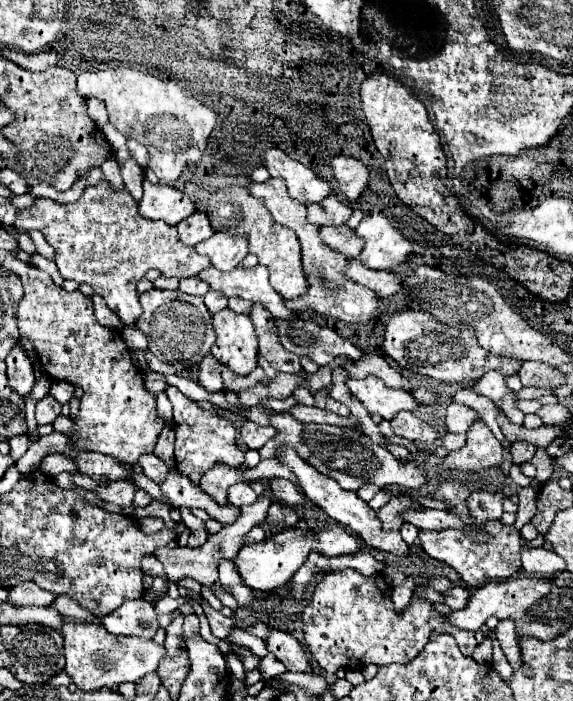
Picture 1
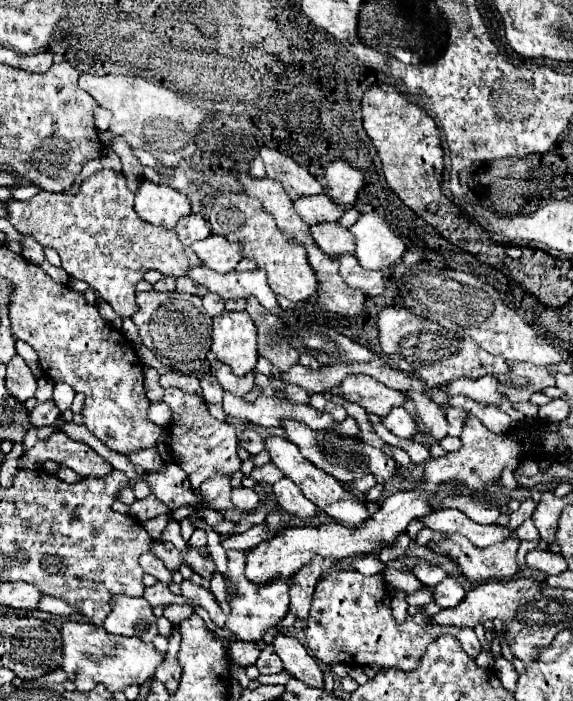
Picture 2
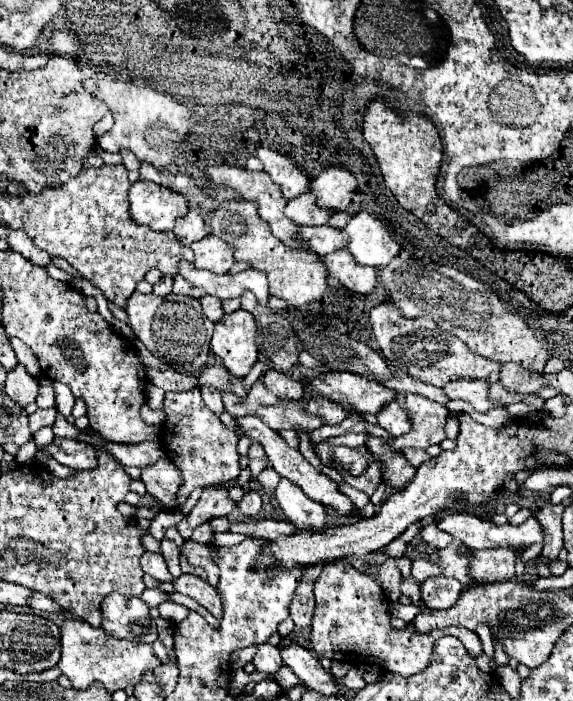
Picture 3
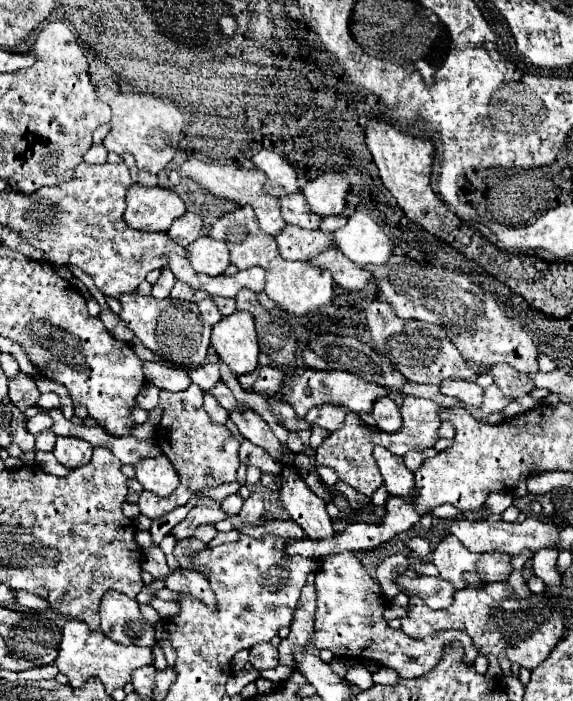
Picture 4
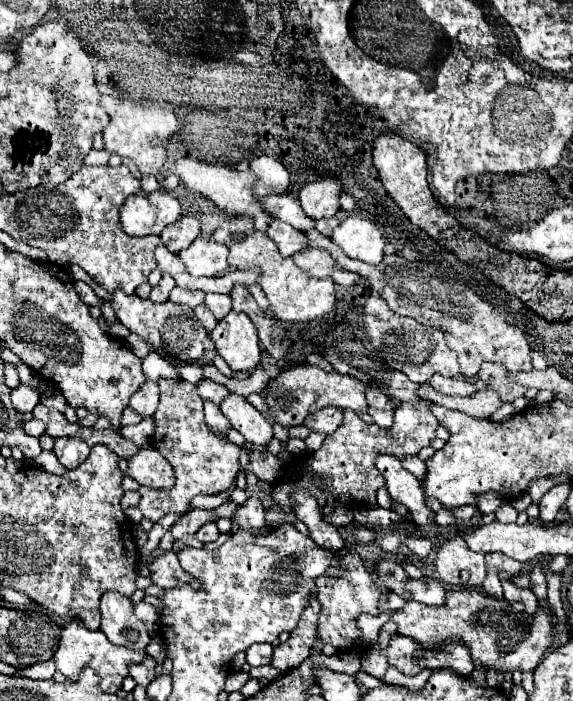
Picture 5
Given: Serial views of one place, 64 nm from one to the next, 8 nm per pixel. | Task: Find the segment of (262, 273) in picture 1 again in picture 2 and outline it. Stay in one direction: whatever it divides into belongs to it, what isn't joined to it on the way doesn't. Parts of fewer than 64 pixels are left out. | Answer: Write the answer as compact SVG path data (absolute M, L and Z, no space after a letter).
M198 266L198 268L192 268L188 272L188 276L194 278L198 284L206 284L206 288L210 292L220 294L224 300L254 296L272 314L282 316L282 312L284 312L276 302L276 294L268 288L266 272L260 268L248 270L248 272L234 270L228 274L220 274L220 272L214 272L210 268Z

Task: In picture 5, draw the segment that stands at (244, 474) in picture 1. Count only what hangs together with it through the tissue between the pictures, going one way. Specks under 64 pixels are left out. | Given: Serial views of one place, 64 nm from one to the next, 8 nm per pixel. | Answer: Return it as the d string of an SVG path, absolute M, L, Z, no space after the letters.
M188 510L174 526L172 526L172 536L174 540L180 540L186 534L196 534L200 526L208 524L208 522L216 522L216 514L214 510Z

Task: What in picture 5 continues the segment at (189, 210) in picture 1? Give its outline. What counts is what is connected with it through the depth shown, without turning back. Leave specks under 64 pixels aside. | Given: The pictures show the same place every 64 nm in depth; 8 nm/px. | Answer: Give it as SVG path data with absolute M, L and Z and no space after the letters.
M164 190L156 192L136 192L128 196L120 210L120 220L124 232L132 236L160 234L168 224L182 216L182 206L178 198Z

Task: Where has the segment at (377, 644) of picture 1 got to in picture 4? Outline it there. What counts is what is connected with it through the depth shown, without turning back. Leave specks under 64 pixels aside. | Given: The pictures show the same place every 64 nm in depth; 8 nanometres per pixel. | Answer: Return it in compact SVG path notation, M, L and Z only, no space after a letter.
M354 552L328 556L328 560L324 560L322 568L316 572L314 586L318 602L316 602L312 642L318 650L332 650L336 658L378 662L384 668L396 670L402 678L416 678L424 676L428 668L434 668L434 664L440 660L446 642L458 640L464 646L464 660L468 664L472 664L474 658L478 656L472 638L464 632L444 630L426 636L424 640L416 640L406 636L402 630L392 630L382 614L386 608L386 598L382 594L382 588L378 586L376 580L370 578L370 574L358 562Z

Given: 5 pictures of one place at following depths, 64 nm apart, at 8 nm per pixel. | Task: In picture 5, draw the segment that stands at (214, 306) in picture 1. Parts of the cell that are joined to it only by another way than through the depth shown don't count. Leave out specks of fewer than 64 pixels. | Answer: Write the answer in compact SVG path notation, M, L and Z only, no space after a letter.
M200 304L198 308L194 308L194 312L196 312L196 318L202 322L202 326L210 332L216 324L218 324L218 320L216 320L216 316L204 306L204 304Z

